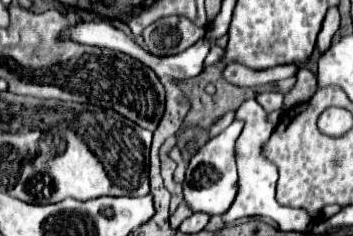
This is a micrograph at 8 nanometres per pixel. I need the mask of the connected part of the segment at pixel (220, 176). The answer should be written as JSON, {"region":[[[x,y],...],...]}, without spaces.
{"region":[[[234,120],[222,134],[210,138],[188,162],[184,178],[184,200],[194,212],[222,214],[234,202],[238,190],[238,174],[234,164],[234,144],[242,132],[242,122]]]}

